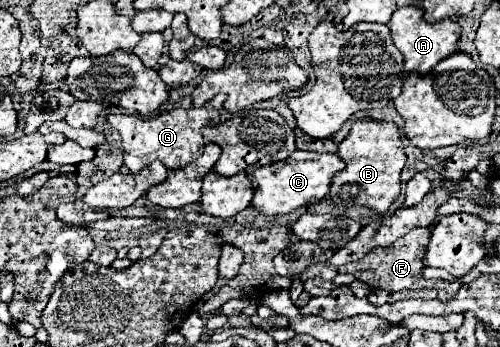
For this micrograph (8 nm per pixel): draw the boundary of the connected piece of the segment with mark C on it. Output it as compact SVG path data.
M293 151L293 155L285 161L271 165L251 165L245 173L255 185L255 195L251 205L263 215L281 215L291 213L301 205L311 205L321 201L327 191L331 177L337 171L343 171L345 163L337 157L337 153L311 153L311 151Z

